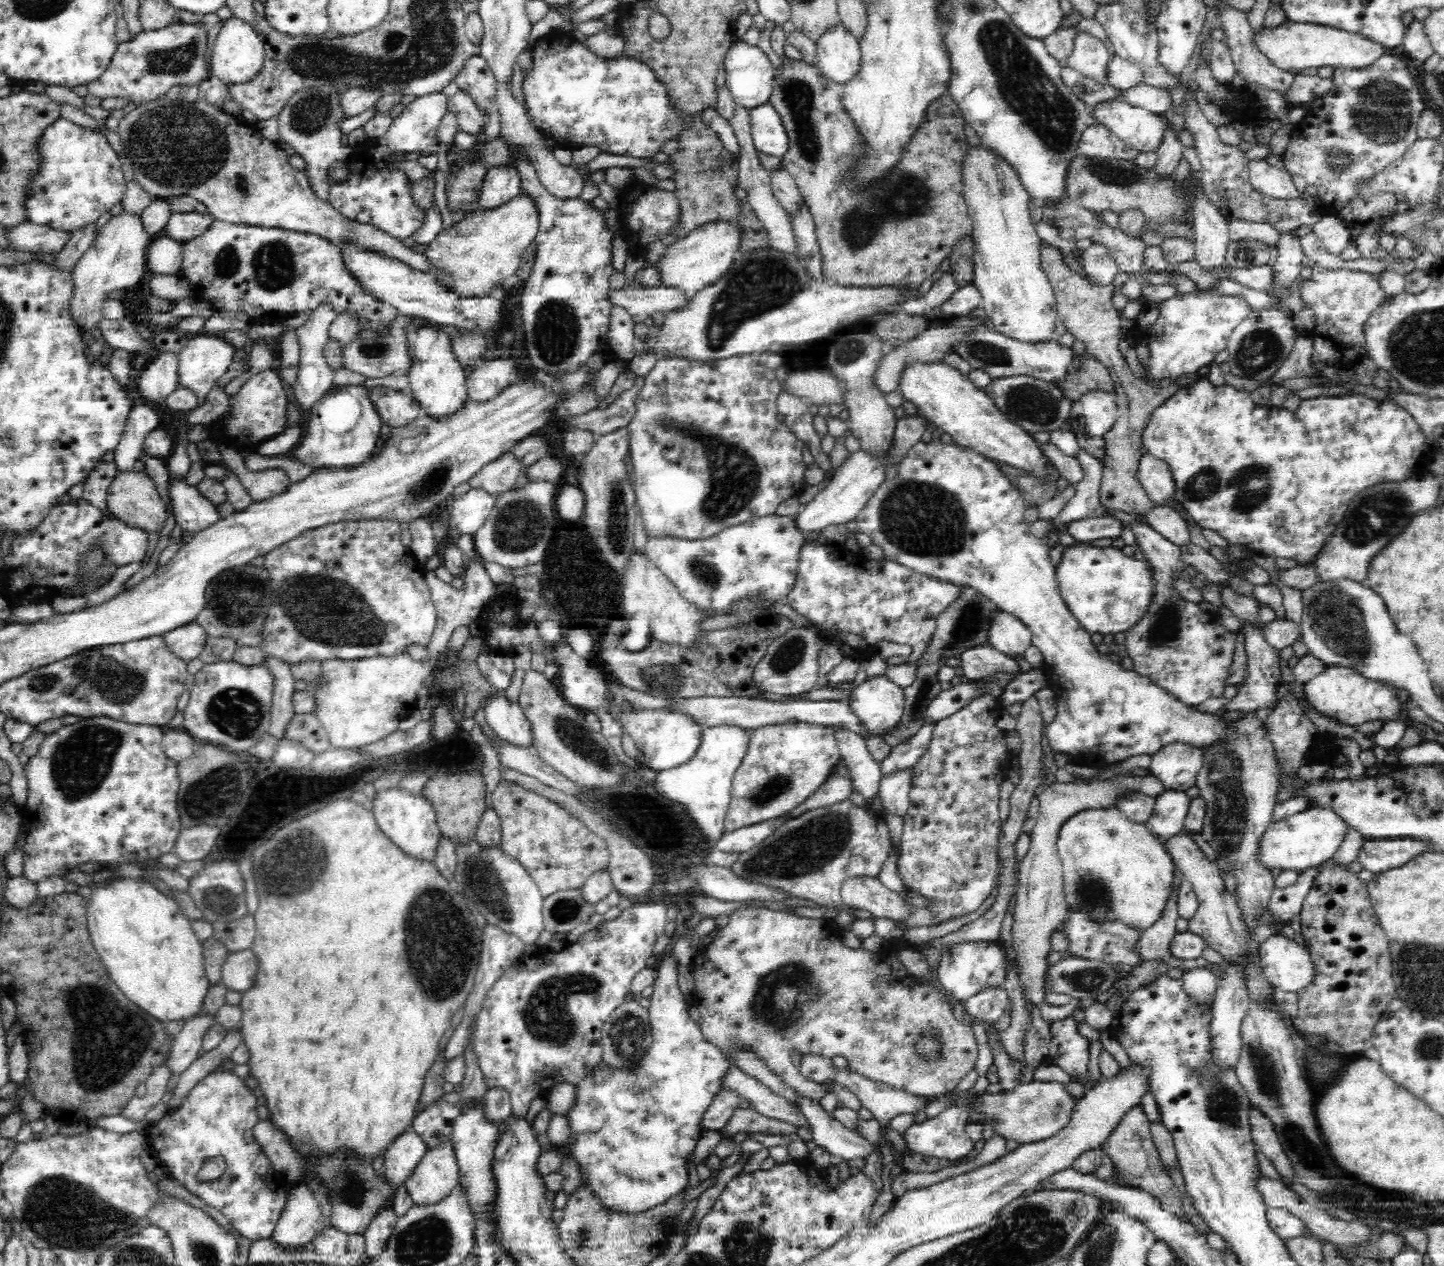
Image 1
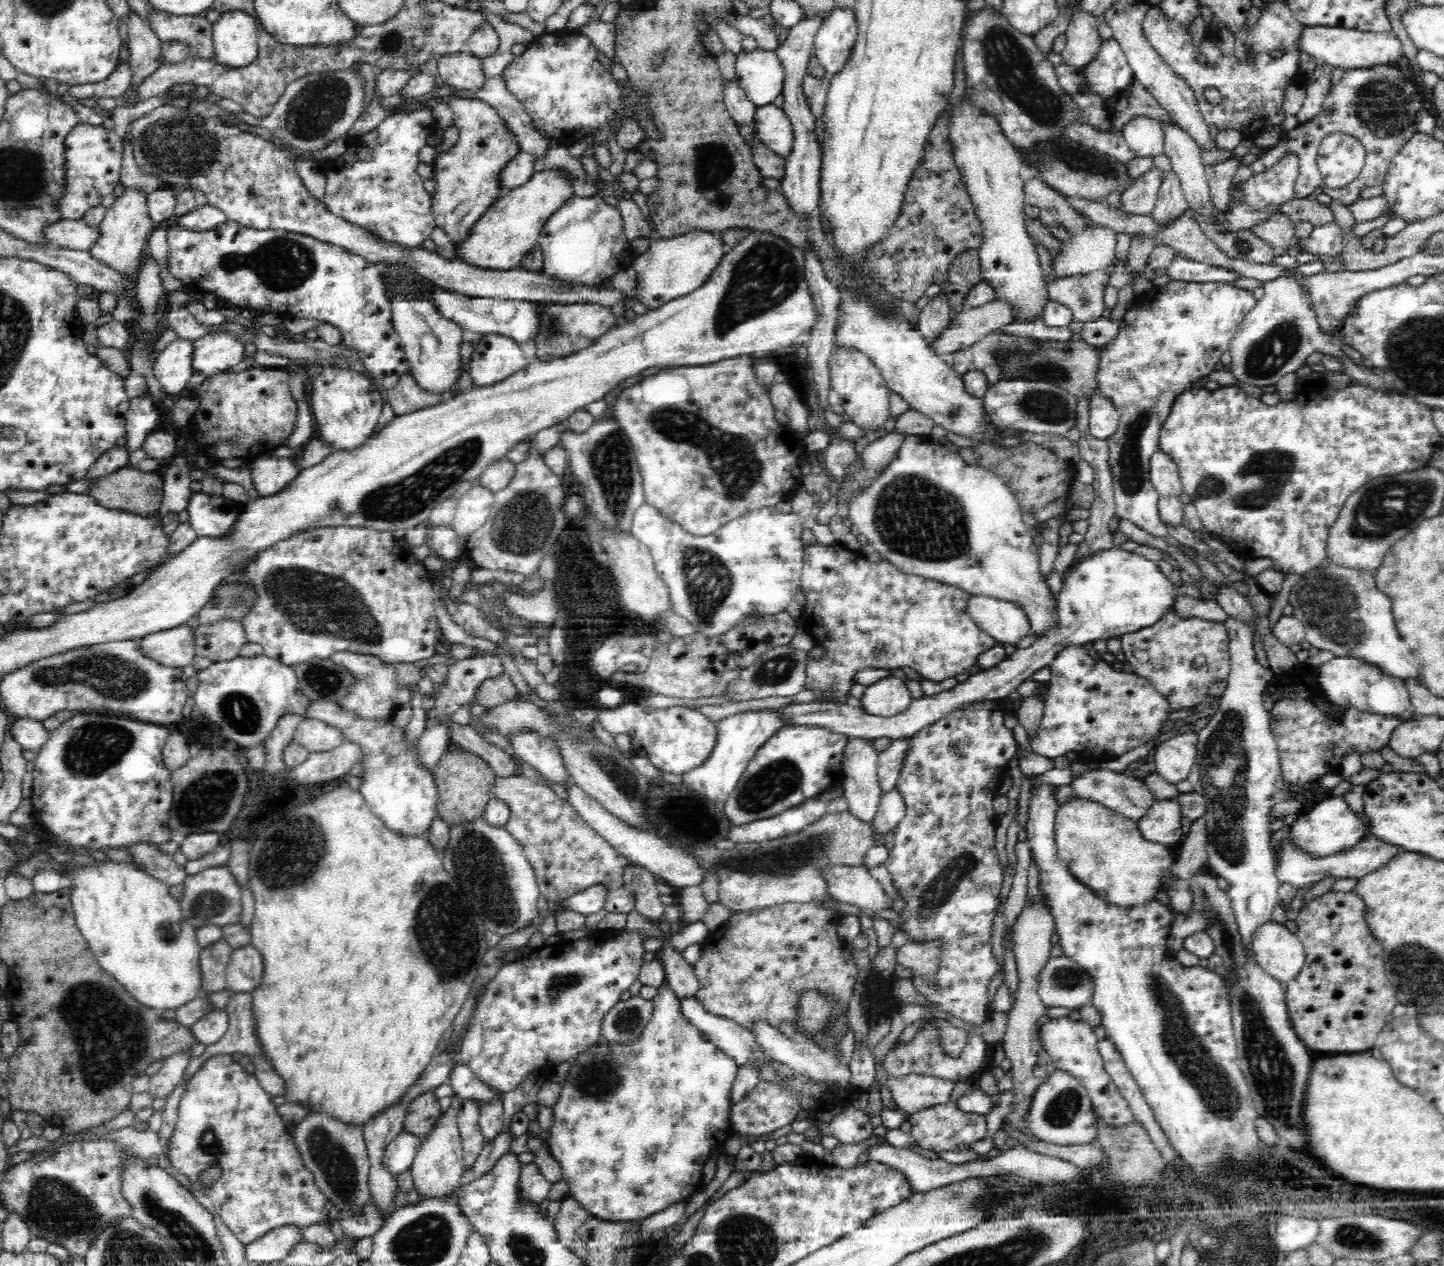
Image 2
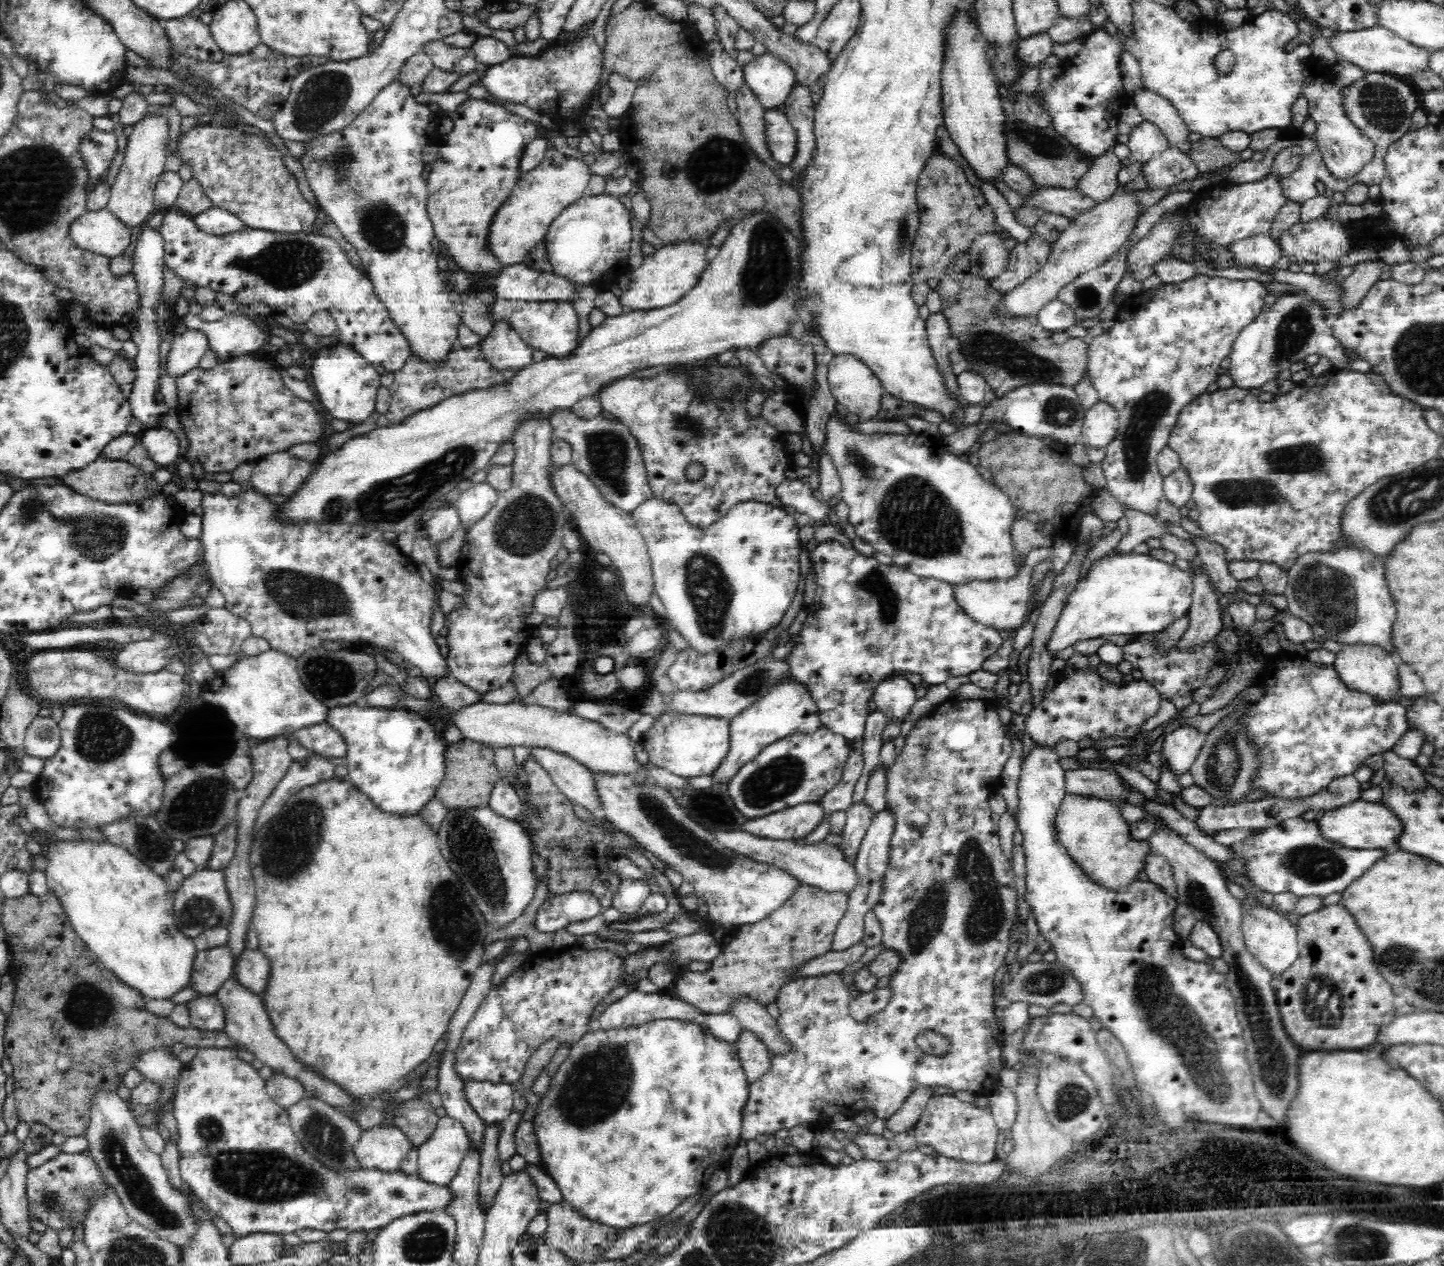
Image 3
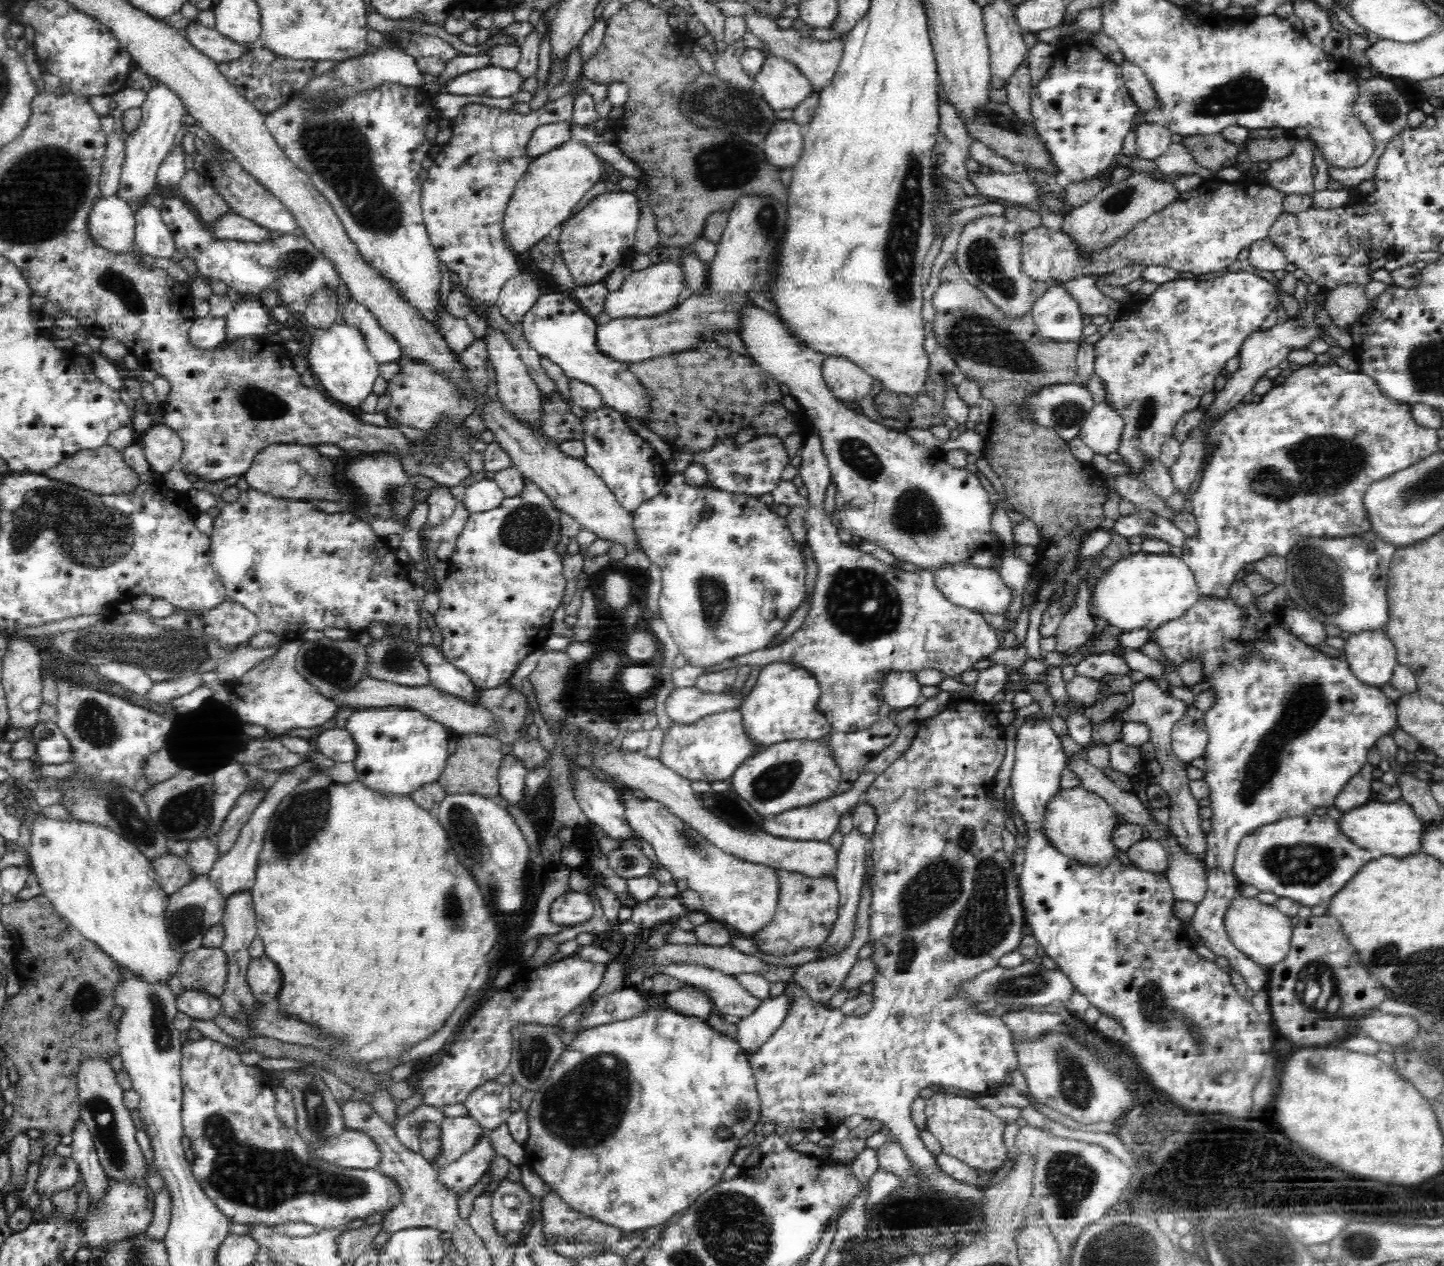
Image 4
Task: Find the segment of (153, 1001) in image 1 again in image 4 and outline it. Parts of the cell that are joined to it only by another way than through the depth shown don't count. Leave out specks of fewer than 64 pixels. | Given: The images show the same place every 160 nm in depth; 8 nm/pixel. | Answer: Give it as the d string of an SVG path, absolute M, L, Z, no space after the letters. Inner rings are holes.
M38 817L32 824L32 840L28 850L32 858L32 871L38 878L42 895L83 938L98 946L121 969L138 974L144 981L167 984L170 977L180 978L179 964L186 953L172 949L166 933L169 895L158 883L151 862L129 839L96 823L62 822Z

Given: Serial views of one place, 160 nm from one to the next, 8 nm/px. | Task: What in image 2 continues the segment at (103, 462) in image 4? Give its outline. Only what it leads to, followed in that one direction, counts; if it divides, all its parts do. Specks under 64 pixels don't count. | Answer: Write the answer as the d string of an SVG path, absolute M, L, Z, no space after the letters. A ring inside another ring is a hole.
M124 467L114 474L98 478L91 484L89 494L102 506L130 511L142 517L153 517L155 512L160 510L163 501L163 482L154 471L141 472L132 467Z

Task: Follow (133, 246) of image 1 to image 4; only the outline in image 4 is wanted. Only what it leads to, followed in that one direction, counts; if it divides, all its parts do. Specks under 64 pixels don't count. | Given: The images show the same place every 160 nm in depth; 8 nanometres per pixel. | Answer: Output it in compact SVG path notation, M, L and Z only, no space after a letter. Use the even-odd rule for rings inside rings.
M162 83L152 86L147 92L147 99L142 104L141 111L140 124L132 132L124 134L124 162L115 195L128 205L145 202L146 197L155 192L157 170L174 146L176 132L188 120L181 98Z

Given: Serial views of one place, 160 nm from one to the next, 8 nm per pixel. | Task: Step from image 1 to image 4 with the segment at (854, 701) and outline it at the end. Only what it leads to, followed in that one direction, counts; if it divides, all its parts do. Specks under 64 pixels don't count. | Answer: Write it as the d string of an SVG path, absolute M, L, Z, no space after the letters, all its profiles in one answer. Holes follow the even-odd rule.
M890 672L880 688L882 700L890 710L900 712L916 704L921 684L913 672Z

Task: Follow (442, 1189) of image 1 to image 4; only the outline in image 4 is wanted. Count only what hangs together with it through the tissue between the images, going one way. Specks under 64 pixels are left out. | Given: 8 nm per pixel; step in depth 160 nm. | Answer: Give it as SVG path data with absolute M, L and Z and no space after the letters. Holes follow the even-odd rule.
M456 1116L444 1117L438 1124L440 1127L439 1154L430 1160L430 1165L436 1171L455 1163L460 1157L468 1153L485 1132L484 1127L472 1117Z

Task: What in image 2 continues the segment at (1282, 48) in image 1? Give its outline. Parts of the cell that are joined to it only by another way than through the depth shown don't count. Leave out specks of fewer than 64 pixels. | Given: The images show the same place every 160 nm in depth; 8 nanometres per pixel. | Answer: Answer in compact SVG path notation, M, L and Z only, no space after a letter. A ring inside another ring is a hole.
M1302 26L1298 39L1300 58L1303 54L1310 55L1318 63L1328 64L1333 69L1354 70L1392 64L1404 54L1401 40L1396 37L1393 30L1373 33L1338 26Z

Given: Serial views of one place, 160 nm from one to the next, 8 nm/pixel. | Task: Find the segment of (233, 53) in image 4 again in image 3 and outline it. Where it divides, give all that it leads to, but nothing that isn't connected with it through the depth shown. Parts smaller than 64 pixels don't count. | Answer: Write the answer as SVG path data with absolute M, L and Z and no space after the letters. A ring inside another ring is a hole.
M186 15L163 24L166 37L179 54L194 58L196 62L219 62L225 58L213 40L209 26L199 17Z

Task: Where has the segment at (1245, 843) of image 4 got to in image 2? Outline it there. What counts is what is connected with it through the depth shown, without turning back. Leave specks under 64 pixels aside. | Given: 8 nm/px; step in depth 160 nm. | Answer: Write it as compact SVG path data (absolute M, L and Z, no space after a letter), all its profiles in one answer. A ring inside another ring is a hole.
M1370 833L1370 838L1364 838L1363 835L1358 845L1326 857L1312 857L1312 855L1304 853L1298 847L1294 849L1290 842L1282 842L1278 854L1280 860L1275 863L1276 878L1278 878L1279 884L1286 883L1294 886L1296 889L1302 889L1303 887L1310 887L1313 883L1318 883L1328 876L1334 876L1336 879L1357 878L1360 880L1364 876L1372 874L1372 871L1386 866L1386 862L1391 861L1396 855L1402 854L1404 851L1398 846L1376 838L1372 833Z

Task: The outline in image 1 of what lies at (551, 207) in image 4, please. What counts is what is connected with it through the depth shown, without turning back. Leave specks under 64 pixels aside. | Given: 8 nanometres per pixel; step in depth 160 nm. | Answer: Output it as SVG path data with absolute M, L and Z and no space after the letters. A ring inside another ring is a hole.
M520 194L510 202L504 203L495 209L478 209L466 215L460 222L454 223L450 228L442 228L434 240L426 244L424 253L428 268L424 273L434 277L434 282L446 287L460 297L483 297L496 295L499 289L516 276L521 264L521 258L526 248L532 244L538 232L538 208L534 205L532 197Z

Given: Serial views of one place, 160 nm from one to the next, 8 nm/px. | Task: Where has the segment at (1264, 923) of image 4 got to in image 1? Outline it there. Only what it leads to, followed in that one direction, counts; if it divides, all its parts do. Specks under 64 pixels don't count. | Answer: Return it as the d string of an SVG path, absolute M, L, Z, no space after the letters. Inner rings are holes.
M1270 935L1258 946L1263 975L1281 994L1296 994L1314 978L1315 964L1309 951L1295 941L1282 935Z

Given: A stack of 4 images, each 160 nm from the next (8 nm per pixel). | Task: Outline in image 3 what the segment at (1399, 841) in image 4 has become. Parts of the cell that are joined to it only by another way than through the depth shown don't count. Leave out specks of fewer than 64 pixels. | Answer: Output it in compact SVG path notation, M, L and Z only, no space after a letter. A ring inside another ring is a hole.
M1362 799L1344 804L1344 806L1334 808L1334 810L1323 811L1316 822L1318 833L1322 834L1322 838L1326 838L1331 843L1336 843L1341 847L1350 847L1351 849L1385 849L1396 844L1398 836L1402 834L1402 822L1388 807L1382 803L1366 802Z

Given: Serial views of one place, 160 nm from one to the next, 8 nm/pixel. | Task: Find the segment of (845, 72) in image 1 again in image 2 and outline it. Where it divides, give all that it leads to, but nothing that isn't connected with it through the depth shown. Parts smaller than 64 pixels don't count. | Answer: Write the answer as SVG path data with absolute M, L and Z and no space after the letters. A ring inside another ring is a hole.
M836 7L816 30L813 54L824 67L825 78L832 78L850 60L857 37L855 11Z

